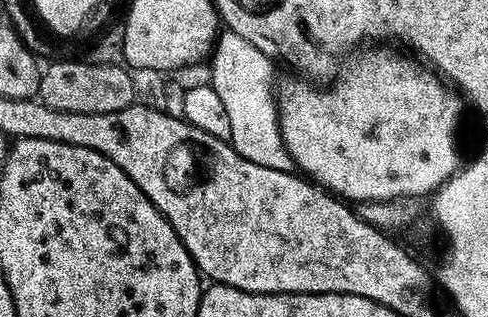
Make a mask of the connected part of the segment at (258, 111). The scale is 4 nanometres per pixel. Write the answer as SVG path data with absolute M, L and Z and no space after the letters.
M223 32L215 39L210 62L209 85L225 103L225 113L229 115L231 129L231 147L241 156L245 156L245 160L253 160L253 164L262 164L264 168L294 171L295 160L289 156L279 131L277 94L273 89L273 82L271 86L272 59L266 58L257 48L253 48L249 40Z

